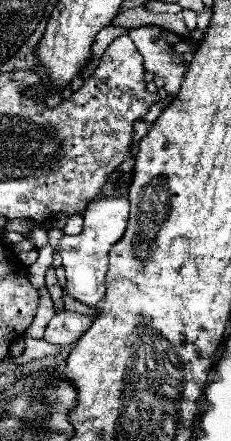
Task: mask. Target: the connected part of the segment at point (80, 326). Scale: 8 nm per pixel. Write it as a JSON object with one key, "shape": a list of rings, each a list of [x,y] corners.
{"shape":[[[59,312],[51,318],[47,330],[45,330],[45,340],[51,344],[63,344],[63,346],[71,346],[73,342],[77,342],[85,330],[93,324],[93,316],[83,316],[77,312]]]}

